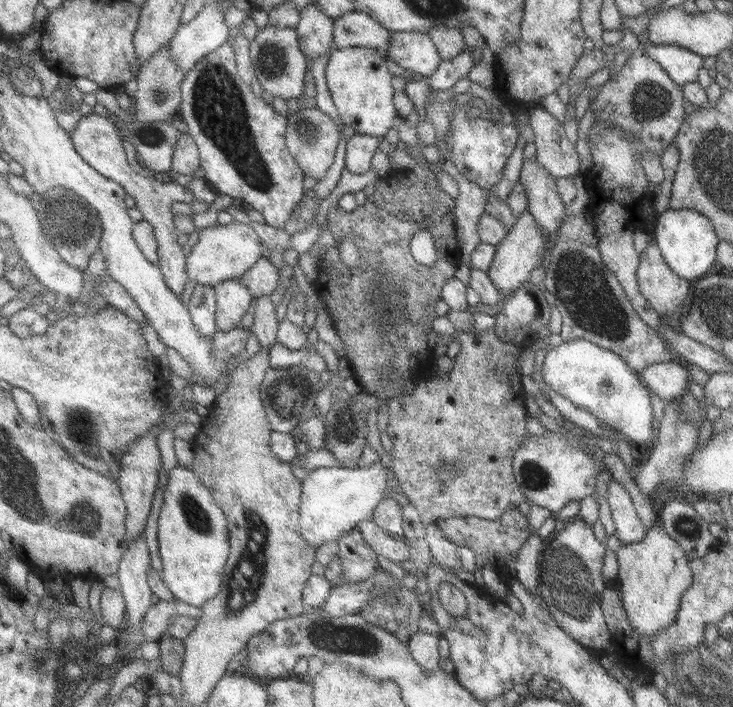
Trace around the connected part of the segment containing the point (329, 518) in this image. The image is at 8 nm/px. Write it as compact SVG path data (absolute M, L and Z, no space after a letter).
M378 459L366 467L319 467L302 481L301 530L311 548L338 542L363 520L374 517L375 508L387 498L391 462Z

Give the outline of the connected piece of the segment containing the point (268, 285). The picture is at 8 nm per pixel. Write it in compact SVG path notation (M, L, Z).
M261 258L243 277L243 283L250 289L255 300L270 296L282 282L279 270L271 259Z

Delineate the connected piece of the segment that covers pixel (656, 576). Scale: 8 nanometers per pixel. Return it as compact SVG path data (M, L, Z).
M658 524L646 529L640 542L622 544L616 550L618 567L615 582L621 594L623 612L633 632L654 636L675 620L681 595L691 585L692 574L687 561L685 552L662 532Z

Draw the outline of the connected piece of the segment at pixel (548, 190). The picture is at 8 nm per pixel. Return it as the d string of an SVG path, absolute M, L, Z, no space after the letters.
M535 158L523 159L518 179L525 191L526 211L547 239L555 237L565 214L565 205L556 191L555 179Z

